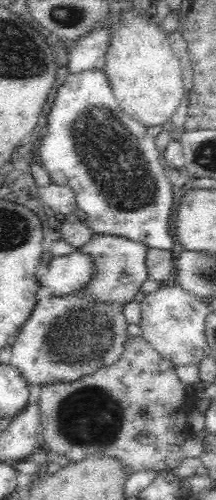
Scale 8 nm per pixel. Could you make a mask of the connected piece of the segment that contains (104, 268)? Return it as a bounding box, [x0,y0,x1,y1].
[80,234,149,303]

